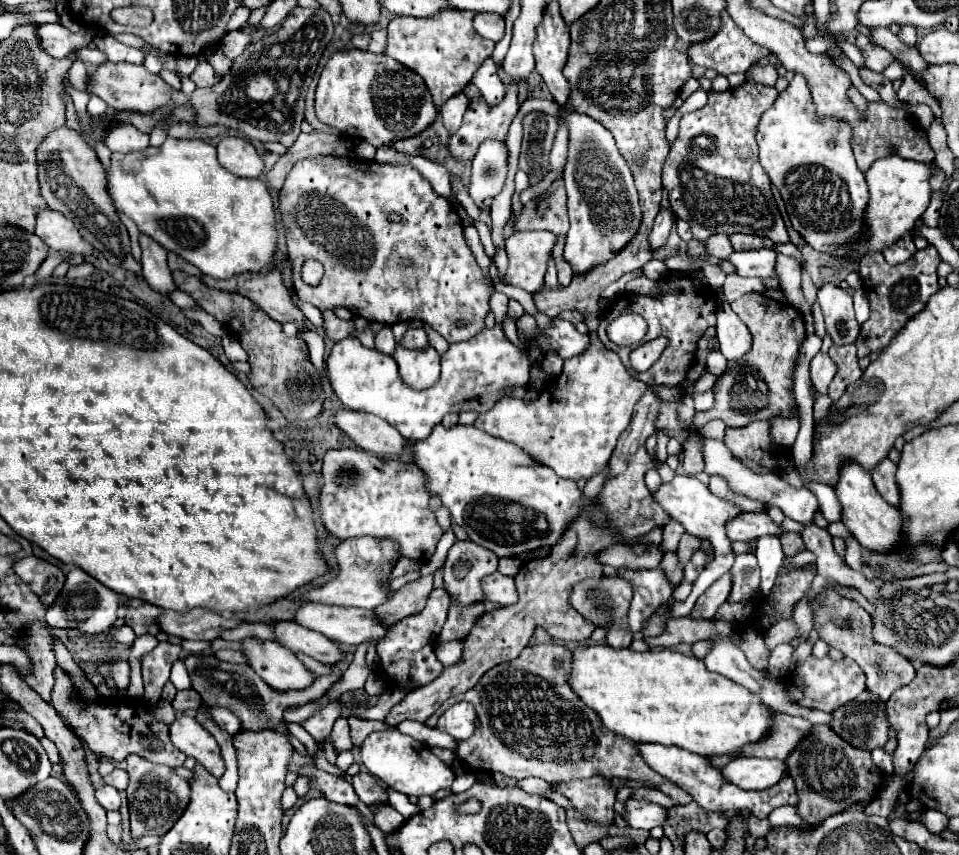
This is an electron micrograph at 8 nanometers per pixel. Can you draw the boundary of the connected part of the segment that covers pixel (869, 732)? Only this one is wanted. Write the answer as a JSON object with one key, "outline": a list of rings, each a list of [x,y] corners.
{"outline":[[[865,690],[853,702],[845,704],[845,708],[833,712],[831,730],[861,750],[885,746],[889,730],[885,702],[877,694]]]}

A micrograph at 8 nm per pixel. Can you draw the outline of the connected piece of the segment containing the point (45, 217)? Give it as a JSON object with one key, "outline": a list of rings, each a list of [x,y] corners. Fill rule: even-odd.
{"outline":[[[45,210],[37,214],[37,228],[35,234],[53,250],[53,252],[67,252],[67,254],[93,254],[93,246],[85,242],[73,224],[73,220],[65,218],[61,212]]]}

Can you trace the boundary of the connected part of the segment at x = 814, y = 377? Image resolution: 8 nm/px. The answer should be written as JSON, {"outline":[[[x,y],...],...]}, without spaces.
{"outline":[[[817,352],[813,356],[813,360],[811,360],[811,382],[819,394],[827,394],[827,386],[833,380],[835,372],[837,372],[837,366],[825,352]]]}

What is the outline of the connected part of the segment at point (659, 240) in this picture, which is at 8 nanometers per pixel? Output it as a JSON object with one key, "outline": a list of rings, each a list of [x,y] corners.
{"outline":[[[661,208],[661,212],[657,214],[655,218],[655,226],[653,226],[653,232],[649,236],[649,242],[653,248],[659,248],[667,242],[669,238],[669,232],[671,232],[671,226],[675,222],[675,214],[671,208]]]}

